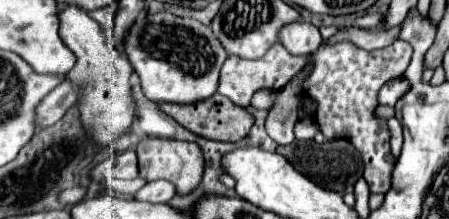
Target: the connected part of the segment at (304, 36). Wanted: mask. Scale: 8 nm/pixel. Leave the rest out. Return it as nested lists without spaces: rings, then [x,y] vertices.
[[[297,21],[289,23],[279,31],[279,43],[291,53],[291,55],[309,55],[317,51],[317,47],[323,43],[321,33],[315,25]]]

